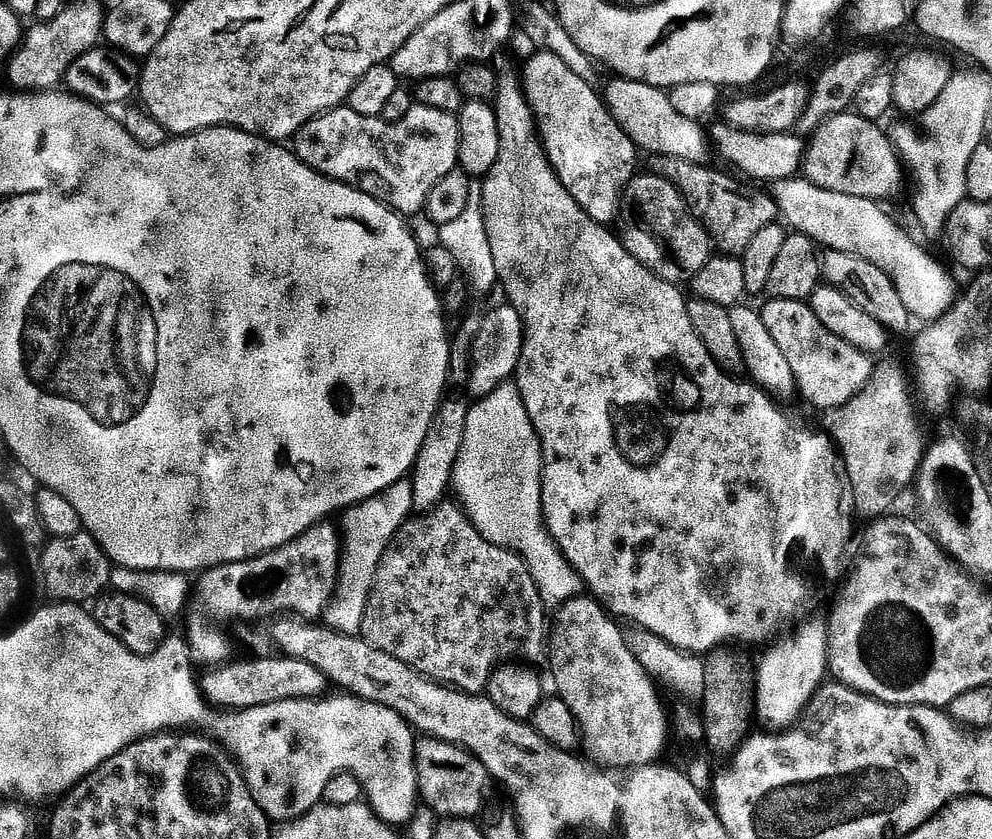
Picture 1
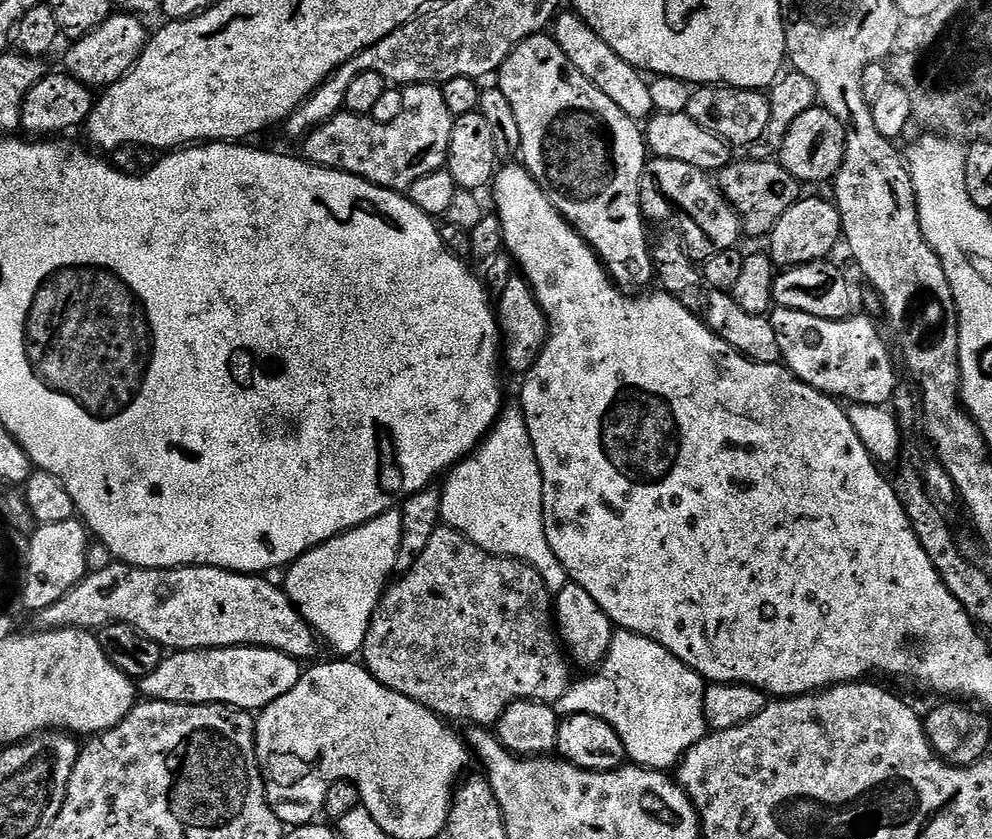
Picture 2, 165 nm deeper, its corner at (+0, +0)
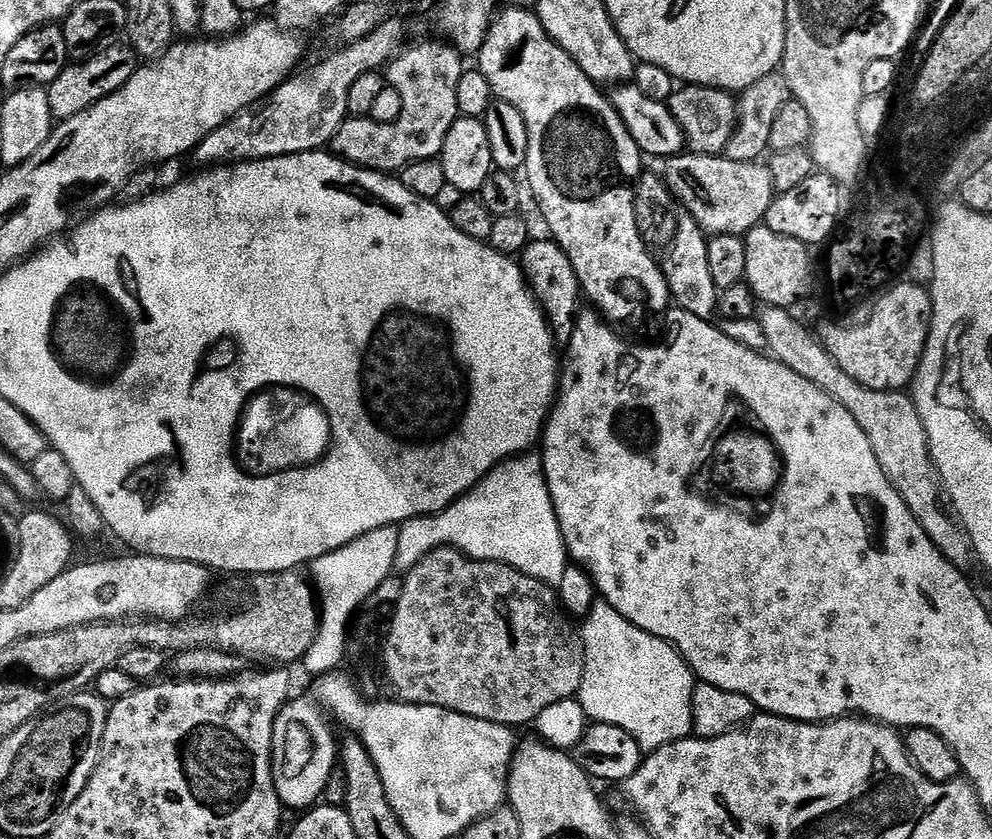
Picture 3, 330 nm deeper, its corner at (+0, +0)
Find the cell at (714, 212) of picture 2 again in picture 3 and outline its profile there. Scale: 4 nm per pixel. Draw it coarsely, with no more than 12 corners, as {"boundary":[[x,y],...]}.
{"boundary":[[669,156],[663,181],[708,238],[745,237],[778,195],[764,162]]}

